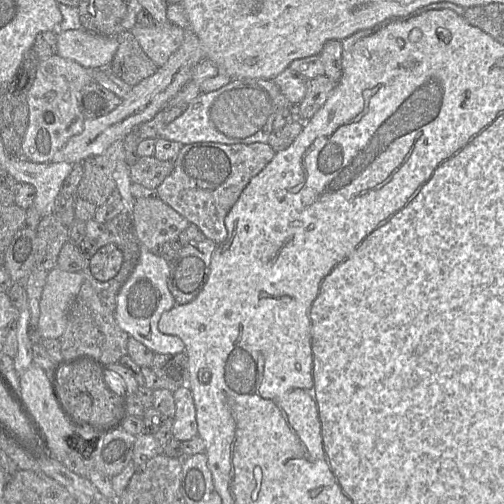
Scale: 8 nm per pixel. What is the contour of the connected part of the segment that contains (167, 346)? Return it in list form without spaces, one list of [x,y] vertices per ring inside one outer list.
[[[140,244],[138,265],[121,288],[114,312],[120,328],[154,353],[177,354],[185,352],[185,344],[178,336],[161,333],[158,328],[161,315],[176,305],[168,288],[169,273],[169,262]]]

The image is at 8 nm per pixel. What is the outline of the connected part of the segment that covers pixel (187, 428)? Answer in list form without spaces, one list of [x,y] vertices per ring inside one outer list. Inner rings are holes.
[[[181,386],[174,393],[176,411],[173,435],[179,441],[190,440],[198,435],[196,408],[189,386]]]

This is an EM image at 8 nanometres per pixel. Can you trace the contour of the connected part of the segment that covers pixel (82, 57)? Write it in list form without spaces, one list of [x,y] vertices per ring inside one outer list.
[[[85,29],[57,30],[57,54],[85,68],[109,67],[117,48],[115,36],[105,36]]]

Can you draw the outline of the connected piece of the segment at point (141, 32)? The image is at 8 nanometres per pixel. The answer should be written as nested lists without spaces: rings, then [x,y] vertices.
[[[155,23],[152,27],[135,25],[132,34],[146,55],[158,66],[163,66],[169,57],[182,45],[185,30],[173,23]]]

